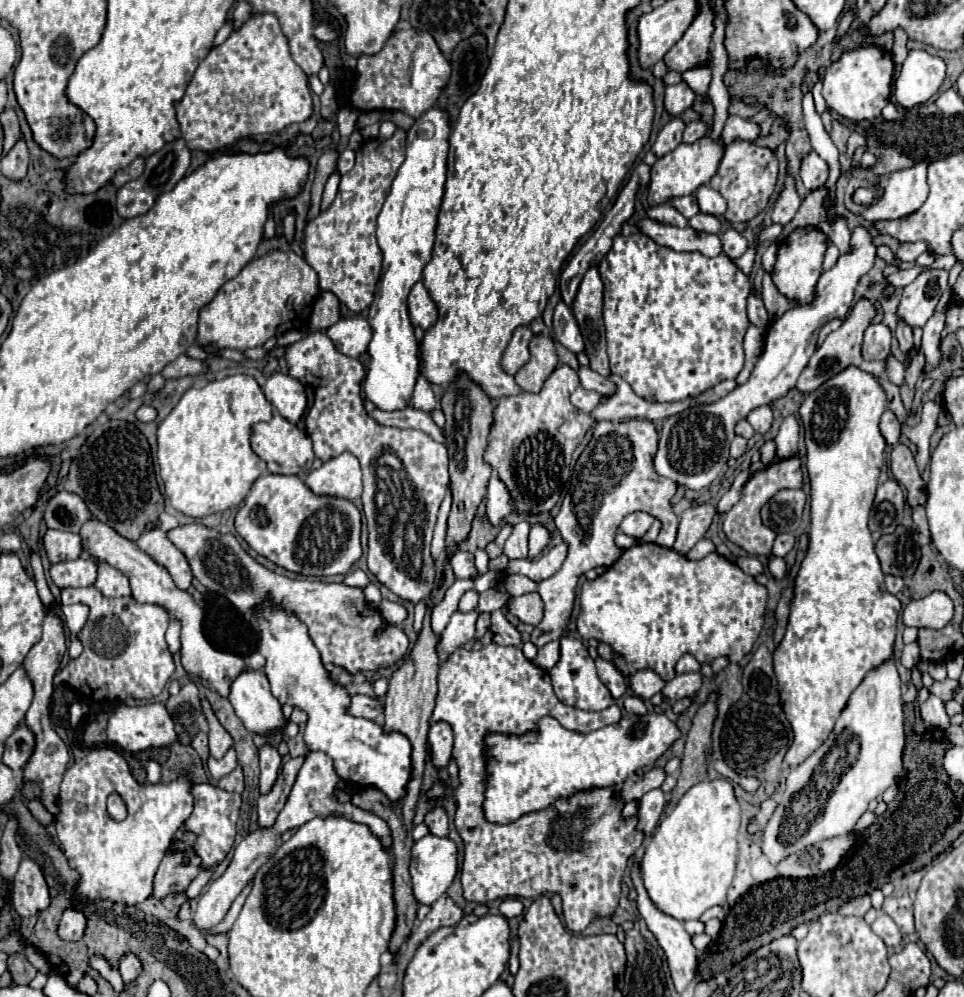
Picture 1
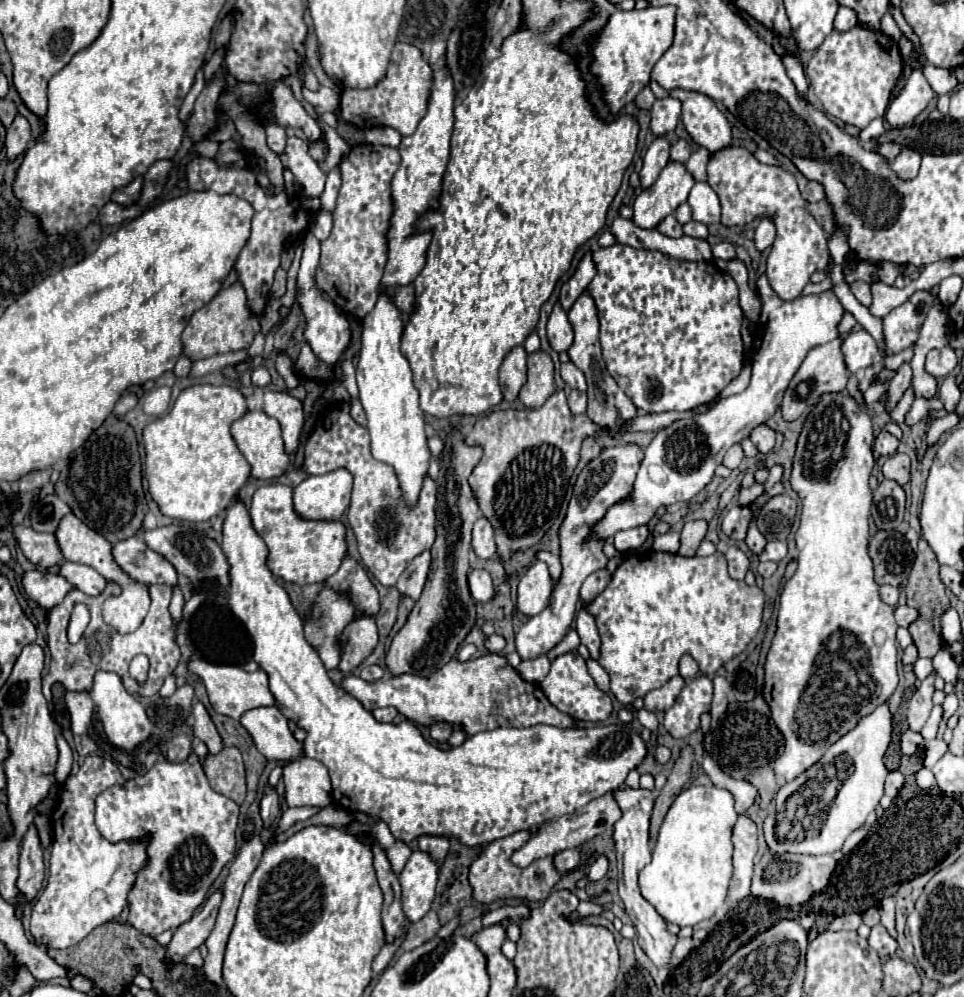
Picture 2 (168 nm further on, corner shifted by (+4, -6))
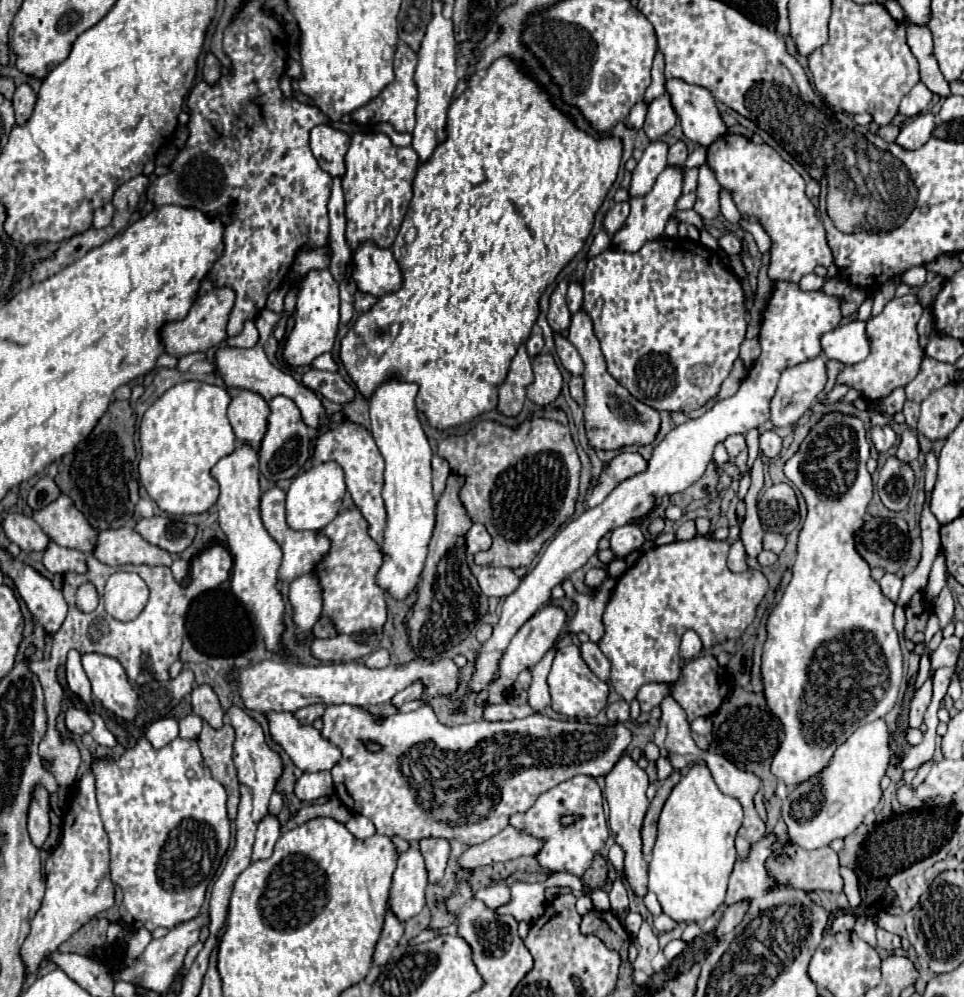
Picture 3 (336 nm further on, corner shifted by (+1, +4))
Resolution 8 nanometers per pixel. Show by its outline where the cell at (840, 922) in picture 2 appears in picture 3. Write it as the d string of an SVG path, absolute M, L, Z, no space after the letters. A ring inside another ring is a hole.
M843 912L835 918L835 922L831 924L831 930L837 934L837 932L851 932L855 926L855 916L849 914L849 912Z

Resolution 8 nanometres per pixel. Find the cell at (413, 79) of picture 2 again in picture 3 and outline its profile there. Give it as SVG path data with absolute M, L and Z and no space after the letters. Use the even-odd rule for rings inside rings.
M399 44L397 50L395 50L395 60L393 60L395 80L385 88L385 92L381 92L381 96L377 96L377 100L371 100L369 104L365 104L357 112L353 112L351 118L359 124L387 122L397 132L413 132L413 128L415 128L415 108L417 108L417 86L415 86L415 80L413 80L415 66L417 66L417 54L407 44Z

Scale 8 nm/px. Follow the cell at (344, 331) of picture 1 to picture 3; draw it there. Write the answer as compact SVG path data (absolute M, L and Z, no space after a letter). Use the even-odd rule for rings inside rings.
M313 270L299 282L295 326L283 344L283 360L291 366L307 366L317 356L331 352L339 328L339 284L329 270Z

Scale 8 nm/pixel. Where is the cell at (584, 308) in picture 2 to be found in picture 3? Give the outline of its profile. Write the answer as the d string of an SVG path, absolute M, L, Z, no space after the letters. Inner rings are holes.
M579 310L571 318L569 326L569 342L577 348L583 358L585 372L585 428L587 440L593 450L621 450L625 446L649 446L661 426L659 412L639 400L635 400L613 376L609 376L605 358L599 348L599 340L593 334L593 324L589 316Z

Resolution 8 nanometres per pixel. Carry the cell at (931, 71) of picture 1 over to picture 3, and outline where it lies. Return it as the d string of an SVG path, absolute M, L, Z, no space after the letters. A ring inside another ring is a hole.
M917 84L903 100L901 100L901 106L899 106L899 114L907 116L907 118L915 118L917 114L925 112L929 108L929 102L931 102L933 94L925 88L925 84Z

